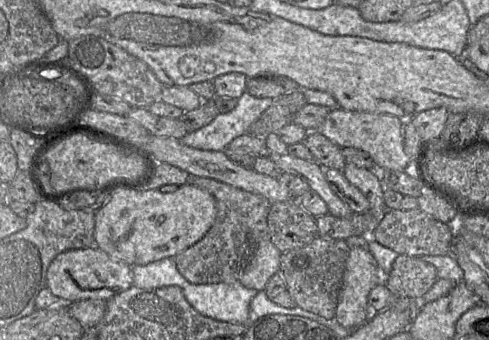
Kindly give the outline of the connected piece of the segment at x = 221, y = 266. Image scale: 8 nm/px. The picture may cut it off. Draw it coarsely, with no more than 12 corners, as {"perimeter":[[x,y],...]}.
{"perimeter":[[210,178],[205,236],[175,257],[192,284],[239,282],[271,203]]}

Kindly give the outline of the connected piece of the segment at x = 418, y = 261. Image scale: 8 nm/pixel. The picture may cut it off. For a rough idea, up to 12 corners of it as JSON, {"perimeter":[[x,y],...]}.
{"perimeter":[[398,255],[384,278],[397,297],[421,298],[437,281],[418,256]]}

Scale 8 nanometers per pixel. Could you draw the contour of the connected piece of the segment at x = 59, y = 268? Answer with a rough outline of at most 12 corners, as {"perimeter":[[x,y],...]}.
{"perimeter":[[94,244],[58,254],[46,285],[66,304],[133,286],[132,267]]}

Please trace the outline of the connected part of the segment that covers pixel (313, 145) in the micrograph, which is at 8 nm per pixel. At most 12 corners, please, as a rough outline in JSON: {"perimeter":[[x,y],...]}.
{"perimeter":[[319,131],[301,143],[324,169],[342,171],[342,149]]}

